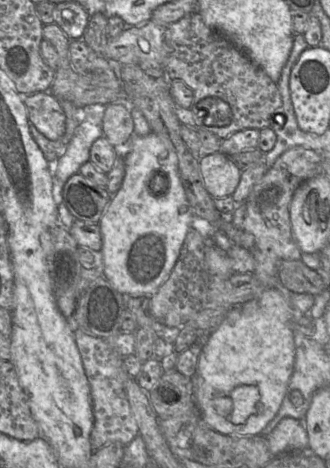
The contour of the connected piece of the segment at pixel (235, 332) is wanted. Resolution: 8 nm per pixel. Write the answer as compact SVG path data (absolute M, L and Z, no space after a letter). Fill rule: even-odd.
M266 288L266 290L257 298L250 300L246 303L243 303L240 306L234 306L231 308L224 320L220 323L220 325L215 328L211 334L209 335L208 339L204 342L203 346L201 347L198 362L197 362L197 369L196 369L196 375L194 377L191 377L193 379L193 396L194 396L194 402L198 409L200 410L202 417L204 421L214 430L216 430L219 433L230 435L230 436L252 436L252 435L258 435L263 428L274 418L274 416L277 414L281 403L283 401L283 397L285 394L285 390L287 388L287 385L289 383L289 379L292 375L293 369L294 369L294 363L295 363L295 344L294 344L294 333L291 328L291 318L292 318L292 307L289 302L289 293L285 288L284 289L278 289L278 288ZM240 385L252 385L255 386L259 391L259 398L257 401L257 406L254 409L254 413L250 415L249 418L247 418L242 423L233 423L230 420L230 414L233 407L233 400L231 398L231 392Z

